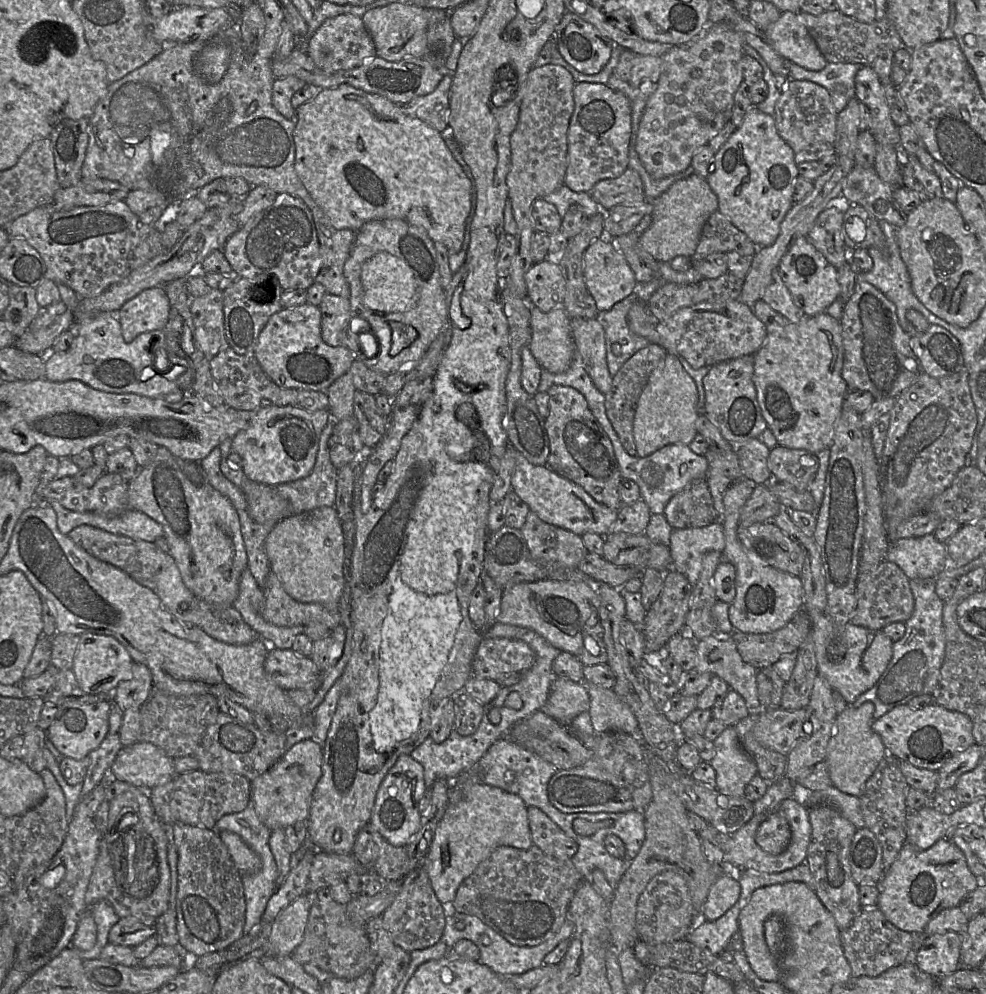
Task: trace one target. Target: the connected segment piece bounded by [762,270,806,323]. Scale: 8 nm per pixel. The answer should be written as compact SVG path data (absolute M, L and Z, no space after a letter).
M779 271L772 274L772 281L766 287L762 299L772 309L793 323L798 323L805 313L793 302L792 296L782 281Z

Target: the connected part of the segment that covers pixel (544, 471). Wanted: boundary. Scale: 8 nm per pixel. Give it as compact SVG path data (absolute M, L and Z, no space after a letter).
M512 445L509 450L515 457L515 467L511 478L511 488L523 502L525 502L530 511L534 512L541 520L548 524L567 529L579 536L592 532L606 536L609 534L611 525L617 519L618 511L613 510L601 503L595 501L581 486L560 476L548 466L533 465Z

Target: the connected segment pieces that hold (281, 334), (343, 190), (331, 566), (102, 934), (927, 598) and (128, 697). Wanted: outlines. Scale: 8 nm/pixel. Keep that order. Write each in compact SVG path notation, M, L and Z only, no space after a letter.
M310 303L282 308L273 314L262 329L254 357L264 373L279 387L296 390L315 390L326 392L328 387L340 376L347 373L356 357L343 345L330 346L321 337L321 311Z
M348 84L333 88L322 89L316 97L300 105L296 109L296 122L293 131L295 144L296 173L311 197L323 210L331 224L336 229L358 231L365 223L372 220L398 218L425 230L434 242L441 242L448 249L449 255L462 249L466 219L471 212L472 184L462 166L450 152L443 135L419 118L410 116L402 111L402 107L385 97L365 92Z
M317 507L281 520L266 537L264 550L271 572L278 577L289 596L302 603L319 603L328 609L339 608L345 587L345 546L341 523L334 507Z
M105 900L90 905L89 912L92 914L97 925L97 942L88 951L81 951L73 947L73 952L82 960L97 959L103 948L109 943L109 933L112 927L121 919L114 908Z
M912 579L910 588L914 597L915 605L912 616L905 622L906 632L904 636L893 643L893 656L886 670L876 684L861 694L848 706L859 707L865 702L872 702L875 706L873 717L878 719L888 711L899 705L908 704L916 696L932 694L940 680L940 669L944 662L946 639L943 626L943 608L945 602L936 593L936 581L932 579Z
M133 662L129 677L119 683L113 692L113 703L122 710L139 708L153 689L153 679L149 668Z

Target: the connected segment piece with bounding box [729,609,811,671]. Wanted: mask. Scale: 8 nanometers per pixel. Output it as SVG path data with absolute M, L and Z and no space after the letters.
M801 609L783 628L776 631L756 634L733 629L729 636L742 660L759 671L772 666L781 656L798 650L810 631L810 617Z

